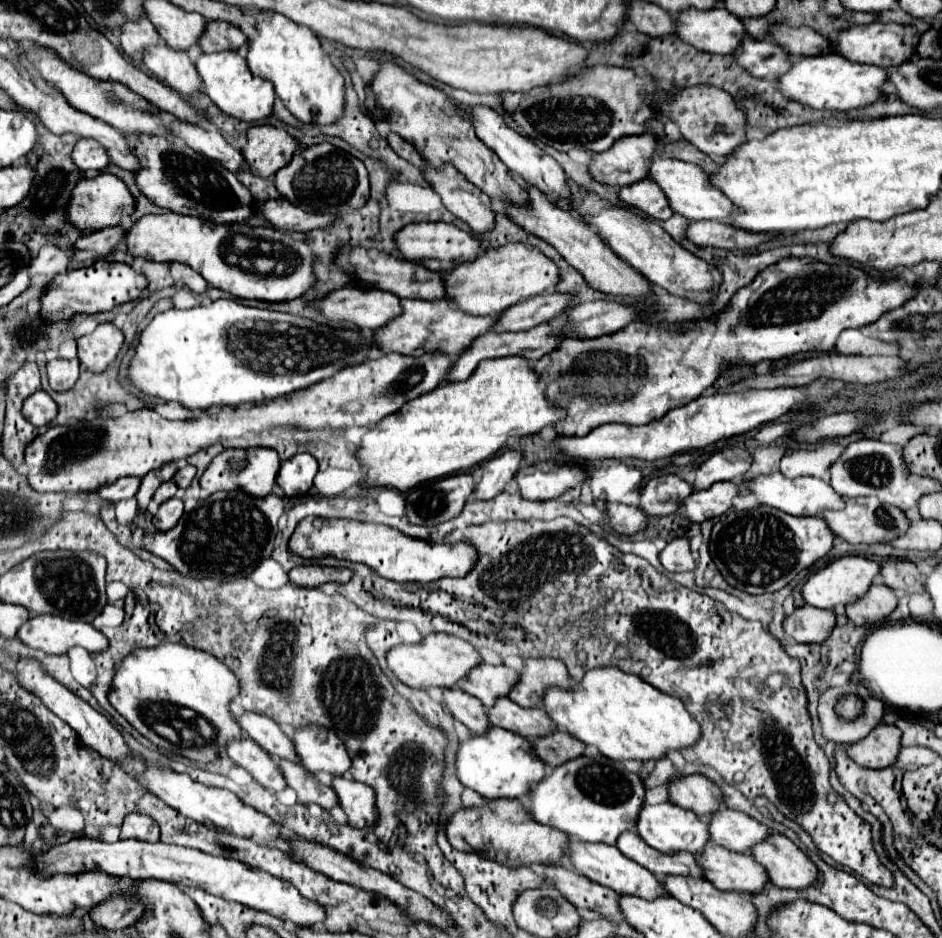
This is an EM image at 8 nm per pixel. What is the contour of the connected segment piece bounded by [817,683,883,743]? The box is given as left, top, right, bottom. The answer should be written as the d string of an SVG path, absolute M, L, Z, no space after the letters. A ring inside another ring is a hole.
M843 685L843 687L831 687L819 697L819 723L821 723L821 733L825 739L835 741L835 743L855 743L861 741L863 737L869 735L869 731L881 721L883 717L883 703L879 699L873 699L873 695L863 687L863 685ZM843 693L853 693L857 695L863 703L865 709L855 721L845 721L835 713L835 703Z

